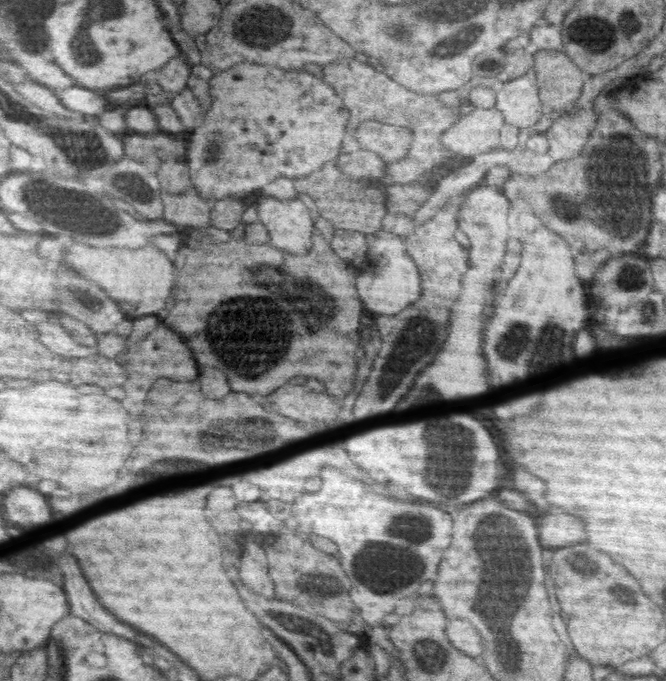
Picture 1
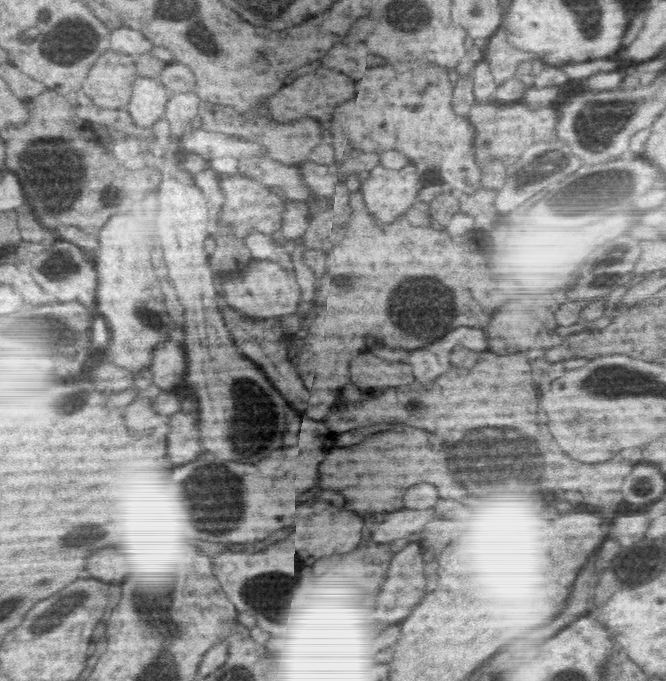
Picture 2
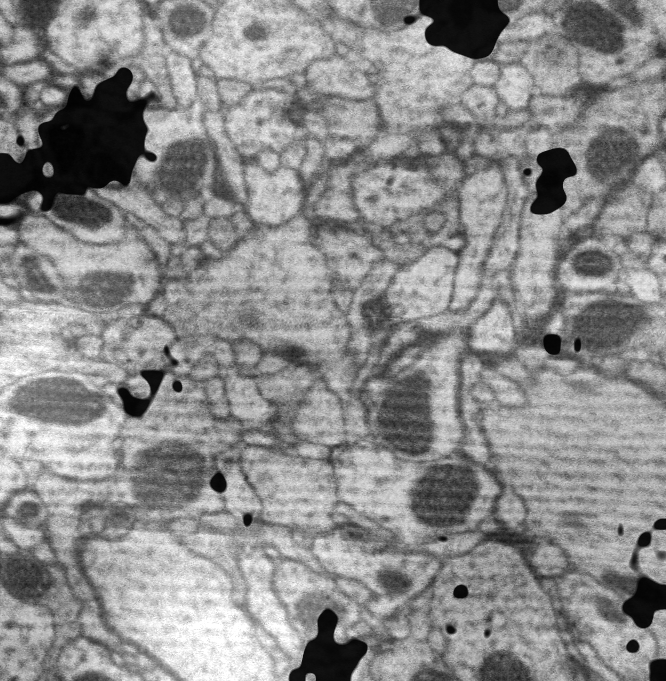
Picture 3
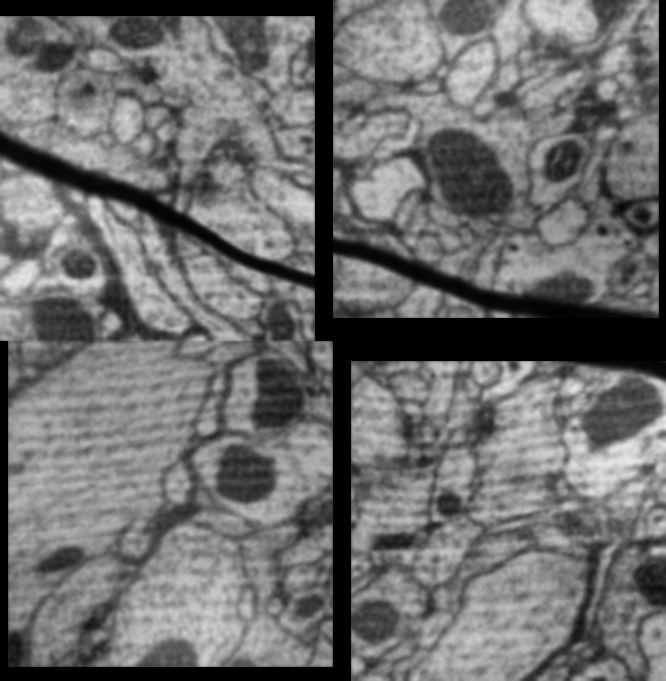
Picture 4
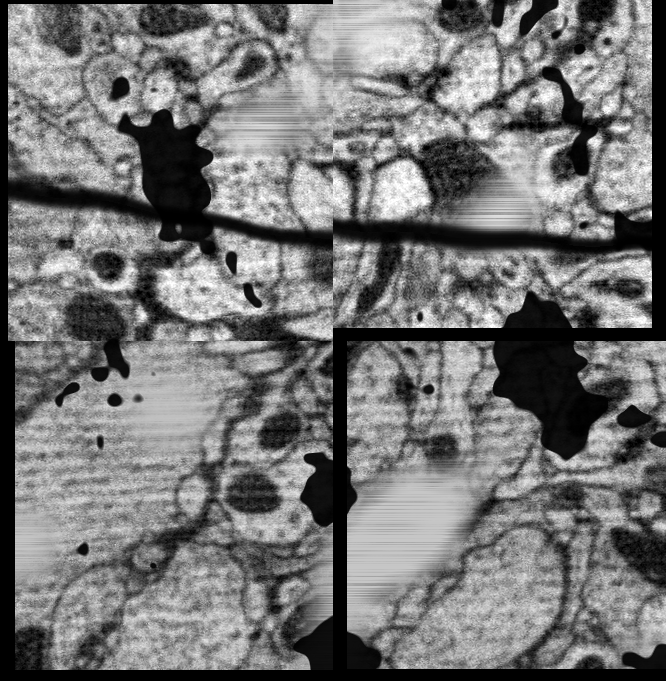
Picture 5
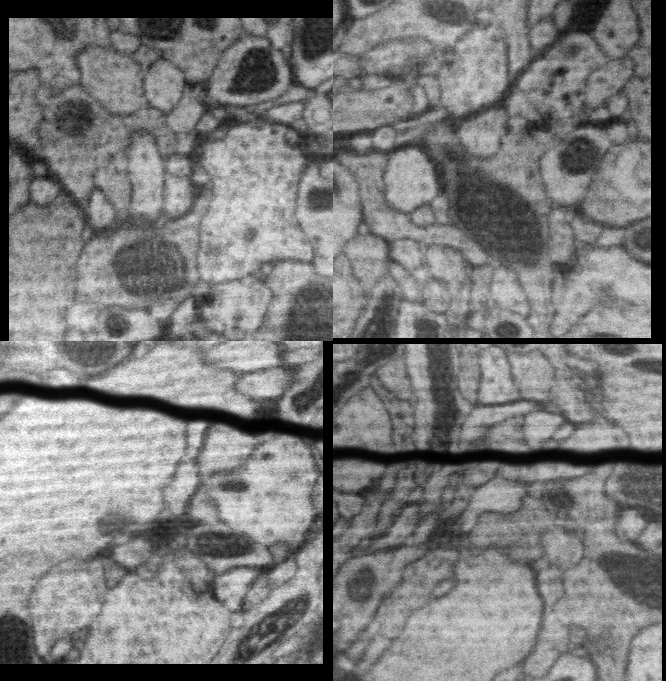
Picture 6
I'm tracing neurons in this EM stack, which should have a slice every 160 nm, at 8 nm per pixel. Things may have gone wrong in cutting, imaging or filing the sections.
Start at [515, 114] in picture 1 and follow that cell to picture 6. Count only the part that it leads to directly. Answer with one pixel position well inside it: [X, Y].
[165, 83]

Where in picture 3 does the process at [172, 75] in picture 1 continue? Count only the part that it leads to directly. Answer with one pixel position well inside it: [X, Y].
[150, 59]

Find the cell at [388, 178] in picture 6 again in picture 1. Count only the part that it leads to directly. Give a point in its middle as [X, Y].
[288, 223]

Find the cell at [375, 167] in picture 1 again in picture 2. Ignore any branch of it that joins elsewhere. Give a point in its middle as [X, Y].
[323, 181]

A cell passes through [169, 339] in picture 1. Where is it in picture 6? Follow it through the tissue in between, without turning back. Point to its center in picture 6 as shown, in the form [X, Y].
[534, 373]

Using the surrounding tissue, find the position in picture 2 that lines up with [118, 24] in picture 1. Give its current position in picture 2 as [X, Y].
[550, 8]

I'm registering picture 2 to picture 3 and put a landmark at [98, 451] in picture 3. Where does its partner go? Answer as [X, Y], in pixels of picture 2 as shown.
[569, 438]

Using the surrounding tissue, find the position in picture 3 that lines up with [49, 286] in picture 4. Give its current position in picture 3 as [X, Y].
[605, 292]

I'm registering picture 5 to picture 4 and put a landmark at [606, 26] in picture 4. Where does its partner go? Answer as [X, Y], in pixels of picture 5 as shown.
[601, 38]

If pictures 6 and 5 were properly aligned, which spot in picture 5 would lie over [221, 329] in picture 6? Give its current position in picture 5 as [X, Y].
[221, 288]

